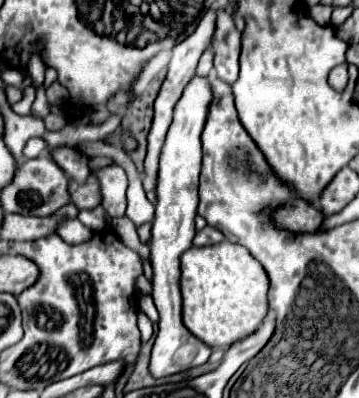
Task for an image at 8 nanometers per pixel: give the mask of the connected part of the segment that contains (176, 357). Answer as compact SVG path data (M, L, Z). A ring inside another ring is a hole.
M194 78L180 102L174 110L174 120L164 140L164 148L160 154L160 168L158 168L158 184L156 184L156 216L152 226L152 270L154 270L154 284L152 284L152 298L160 312L160 330L152 348L150 370L154 378L164 378L176 372L184 372L188 368L200 366L208 362L210 348L204 346L196 336L192 336L180 318L182 312L182 296L178 288L180 280L180 256L192 246L192 238L196 234L194 216L198 208L198 176L200 176L200 134L204 128L204 120L208 116L208 106L212 102L212 92L206 78Z

